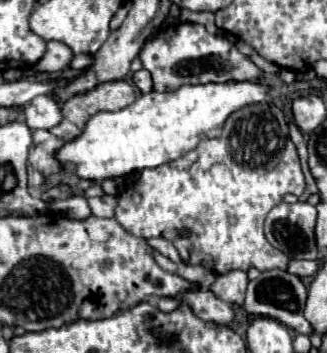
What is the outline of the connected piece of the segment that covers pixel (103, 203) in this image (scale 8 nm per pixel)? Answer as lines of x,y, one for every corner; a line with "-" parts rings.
101,196
101,198
89,198
87,200
91,206
93,216
97,218
113,218
115,216
115,208
117,208
117,198
115,196

